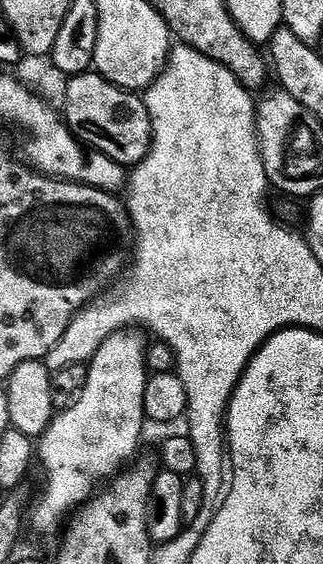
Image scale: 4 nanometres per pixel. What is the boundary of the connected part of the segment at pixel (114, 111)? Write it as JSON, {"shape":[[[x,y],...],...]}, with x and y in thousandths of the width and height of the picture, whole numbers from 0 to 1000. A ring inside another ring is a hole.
{"shape":[[[297,128],[229,131],[204,144],[195,209],[266,261],[303,266],[384,298],[409,298],[461,275],[474,215],[433,165],[381,160]]]}

